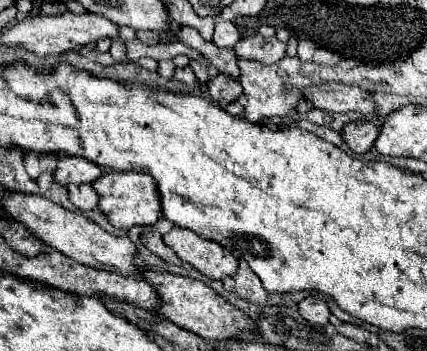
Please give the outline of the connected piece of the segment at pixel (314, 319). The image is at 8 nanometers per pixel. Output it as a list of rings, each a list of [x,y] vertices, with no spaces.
[[[306,297],[298,303],[298,313],[302,313],[302,317],[308,323],[318,323],[318,325],[326,325],[328,323],[328,305],[318,299],[318,297]]]

